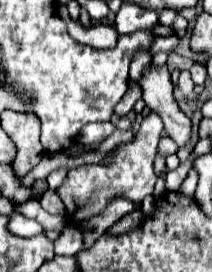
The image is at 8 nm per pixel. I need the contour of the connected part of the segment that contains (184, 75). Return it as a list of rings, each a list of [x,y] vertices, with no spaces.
[[[181,71],[181,73],[179,73],[179,91],[181,91],[183,95],[191,95],[193,87],[195,87],[195,83],[193,83],[193,79],[191,79],[191,73],[189,73],[189,71]]]

